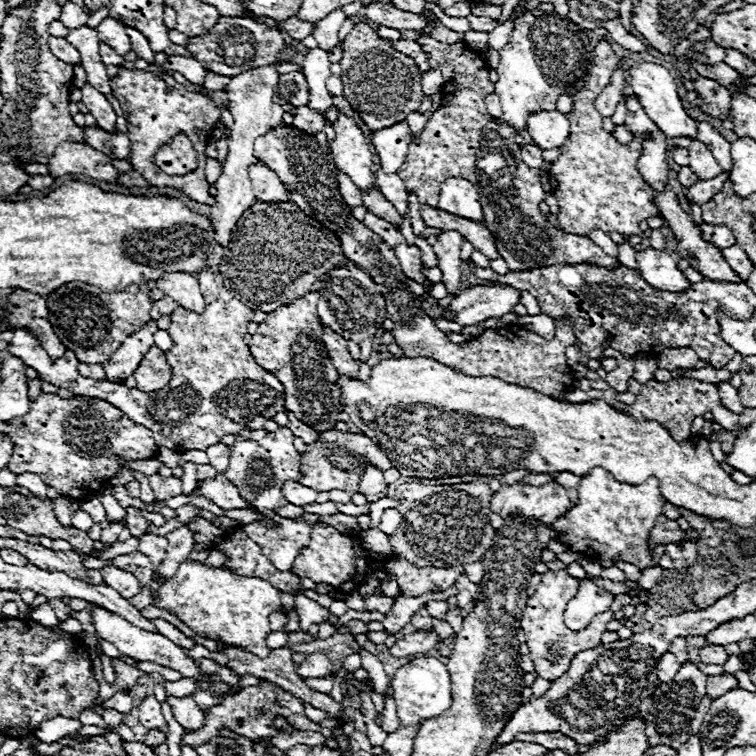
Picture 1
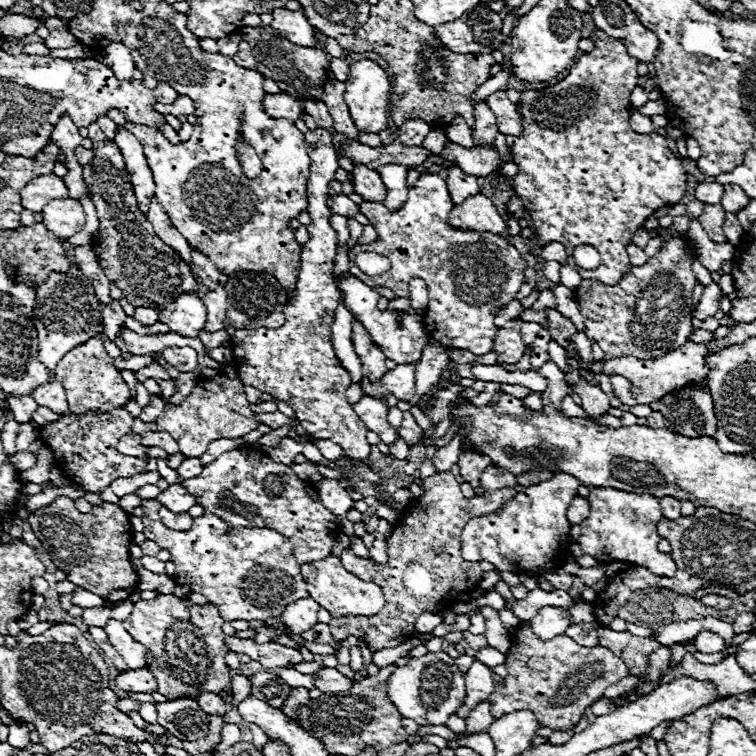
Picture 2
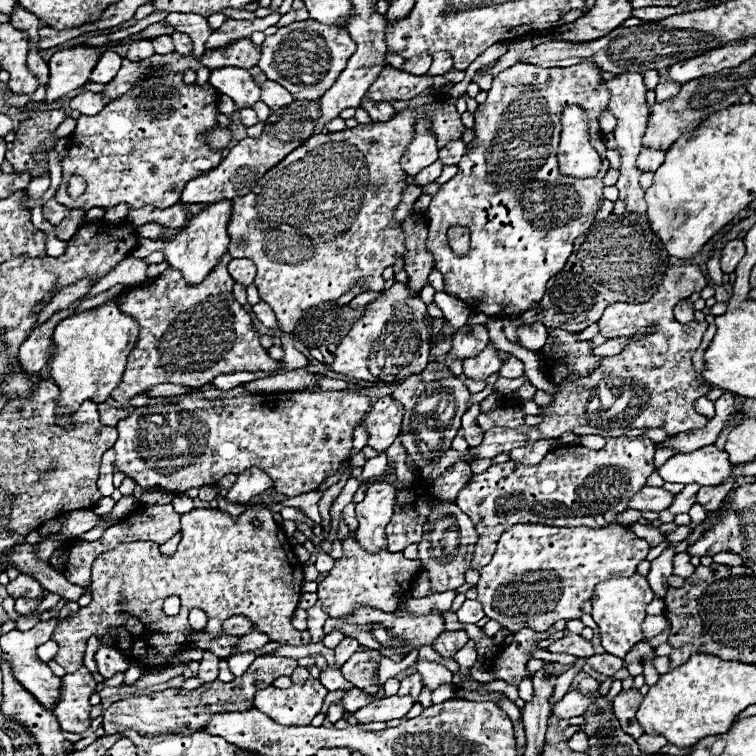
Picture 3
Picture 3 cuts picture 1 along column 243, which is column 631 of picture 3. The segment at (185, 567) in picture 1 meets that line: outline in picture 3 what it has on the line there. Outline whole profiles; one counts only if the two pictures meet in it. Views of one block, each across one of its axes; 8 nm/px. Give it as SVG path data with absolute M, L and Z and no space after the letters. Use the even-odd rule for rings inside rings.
M634 574L630 578L610 578L594 588L592 618L600 628L602 646L608 654L624 658L634 644L644 640L640 624L646 618L646 608L652 602L652 598L654 592L642 574Z

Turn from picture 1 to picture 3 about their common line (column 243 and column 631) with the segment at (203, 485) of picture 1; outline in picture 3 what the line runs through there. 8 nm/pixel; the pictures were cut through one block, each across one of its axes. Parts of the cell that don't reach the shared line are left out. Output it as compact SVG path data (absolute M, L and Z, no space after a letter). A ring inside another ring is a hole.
M644 486L632 496L628 508L640 512L662 512L664 508L668 508L668 504L672 504L672 500L674 500L672 492L654 486Z

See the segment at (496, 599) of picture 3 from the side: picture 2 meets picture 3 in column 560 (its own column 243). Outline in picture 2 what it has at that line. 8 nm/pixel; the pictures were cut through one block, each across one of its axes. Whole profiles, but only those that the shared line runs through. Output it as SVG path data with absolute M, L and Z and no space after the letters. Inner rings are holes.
M142 500L142 507L146 538L172 554L170 560L176 566L174 582L208 596L226 622L268 620L270 616L280 616L284 604L310 596L286 536L270 528L230 528L224 520L208 512L198 516L196 526L190 530L172 530L162 524L158 516L162 505L157 500Z

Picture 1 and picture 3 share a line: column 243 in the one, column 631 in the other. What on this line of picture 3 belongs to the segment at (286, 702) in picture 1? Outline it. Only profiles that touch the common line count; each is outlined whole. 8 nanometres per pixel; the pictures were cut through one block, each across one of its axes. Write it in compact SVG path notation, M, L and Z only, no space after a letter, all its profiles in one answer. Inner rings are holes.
M628 690L628 692L620 692L614 698L614 706L612 706L614 716L618 718L622 730L632 738L640 738L644 734L644 728L636 720L636 708L640 706L640 700L642 694L638 690Z

